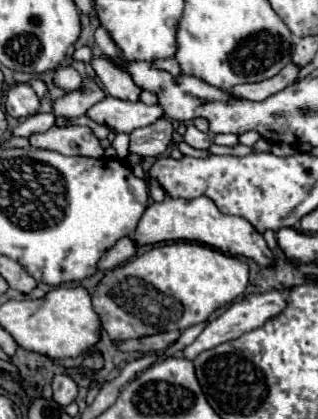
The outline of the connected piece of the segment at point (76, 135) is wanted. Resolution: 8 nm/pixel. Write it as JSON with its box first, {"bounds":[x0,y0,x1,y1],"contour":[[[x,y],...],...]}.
{"bounds":[29,126,103,158],"contour":[[[51,126],[43,134],[29,136],[31,148],[55,150],[63,156],[103,158],[103,148],[89,126]]]}

